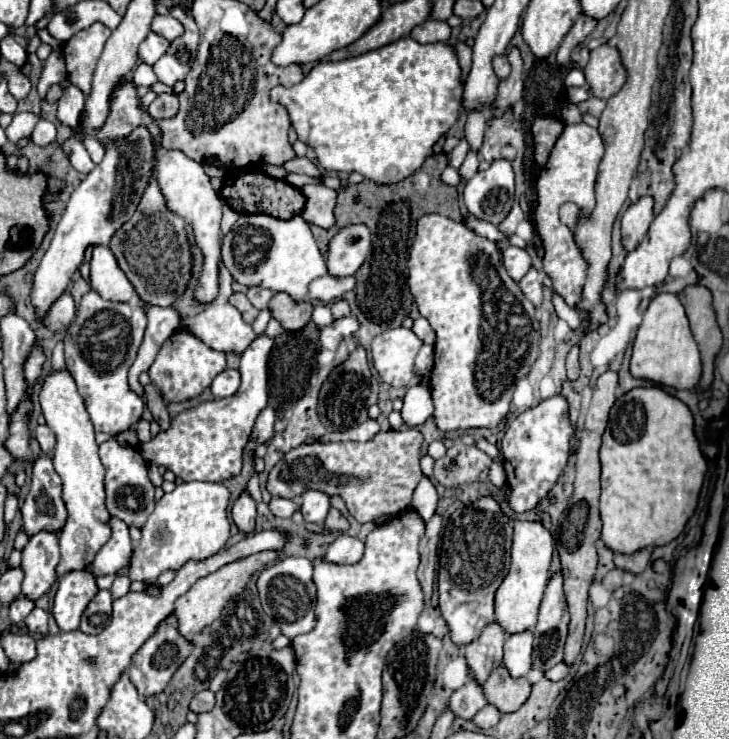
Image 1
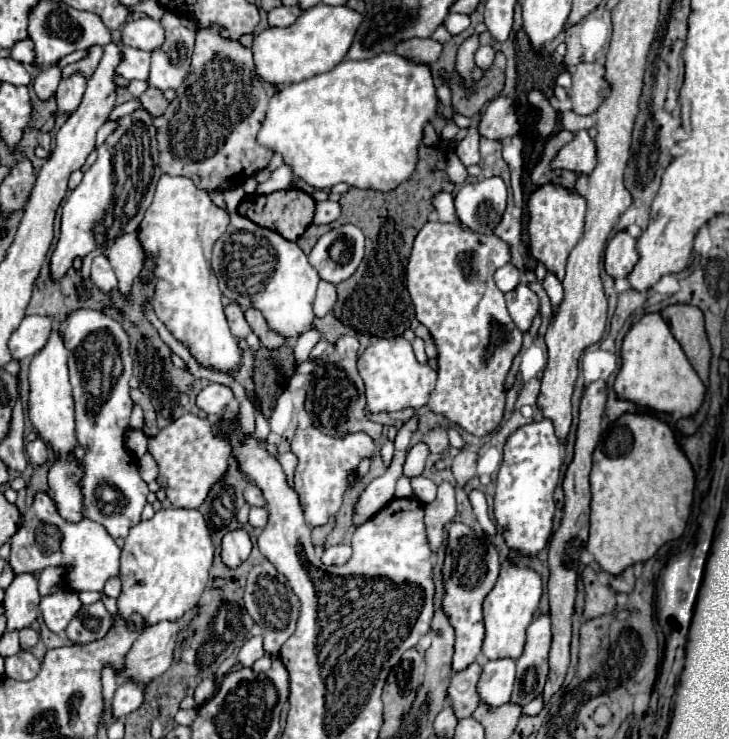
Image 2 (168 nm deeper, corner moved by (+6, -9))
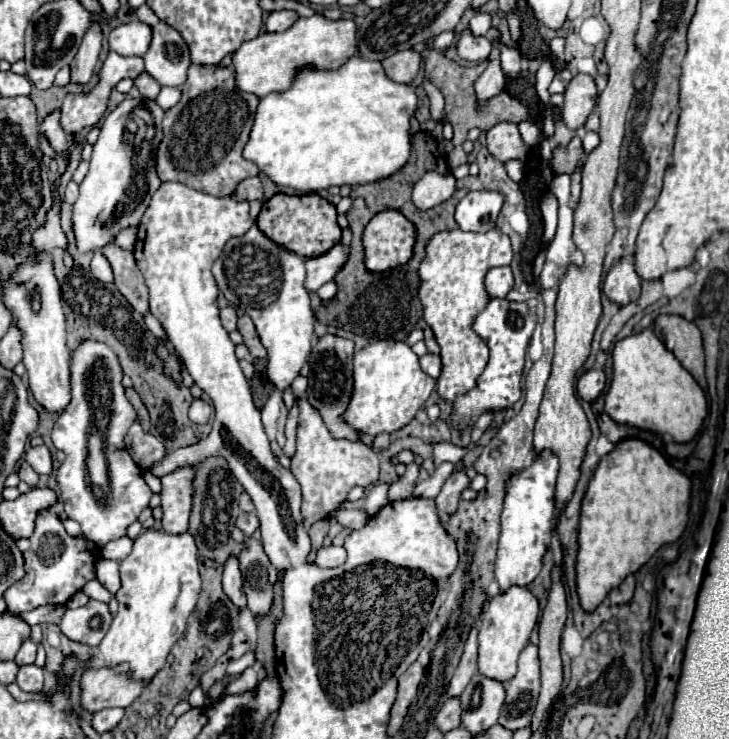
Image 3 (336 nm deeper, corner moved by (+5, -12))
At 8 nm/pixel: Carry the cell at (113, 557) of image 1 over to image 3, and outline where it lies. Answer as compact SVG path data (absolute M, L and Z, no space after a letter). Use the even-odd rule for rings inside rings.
M40 510L36 516L36 528L30 536L30 548L24 552L24 578L14 582L6 592L8 610L14 614L22 614L30 608L38 608L44 604L64 604L78 590L84 588L86 582L96 578L96 562L100 560L100 548L94 546L84 536L70 536L62 520L50 510Z

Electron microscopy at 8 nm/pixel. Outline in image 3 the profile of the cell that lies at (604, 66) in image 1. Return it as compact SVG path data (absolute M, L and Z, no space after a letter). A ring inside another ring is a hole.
M576 74L564 92L564 122L578 130L584 126L588 114L594 110L598 96L596 82L590 74Z

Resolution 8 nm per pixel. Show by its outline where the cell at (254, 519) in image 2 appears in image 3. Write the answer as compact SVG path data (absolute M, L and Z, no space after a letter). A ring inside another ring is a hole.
M242 512L242 514L238 516L238 520L236 520L236 526L250 538L250 536L258 530L258 526L260 526L260 524L258 524L258 516L256 516L254 512L250 512L250 514L248 514L248 512Z

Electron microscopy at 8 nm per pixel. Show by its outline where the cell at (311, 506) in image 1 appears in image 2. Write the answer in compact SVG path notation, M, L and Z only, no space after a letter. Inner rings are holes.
M309 427L295 431L291 451L299 459L295 467L295 491L299 493L305 521L311 527L317 527L325 525L329 517L333 517L339 511L343 495L351 485L349 477L355 473L357 465L363 459L373 459L377 449L367 433L349 433L349 437L329 437L317 427Z

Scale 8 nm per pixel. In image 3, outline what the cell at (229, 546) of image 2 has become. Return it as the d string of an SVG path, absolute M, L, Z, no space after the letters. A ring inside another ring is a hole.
M228 556L224 564L222 586L224 586L224 592L230 596L230 600L234 600L234 604L238 604L240 608L246 608L246 596L242 590L242 574L240 574L238 556Z

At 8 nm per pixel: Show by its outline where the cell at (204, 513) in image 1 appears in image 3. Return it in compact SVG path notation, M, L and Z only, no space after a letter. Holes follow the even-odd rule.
M154 528L144 530L134 540L134 548L130 556L126 556L120 562L120 578L122 578L122 588L116 592L116 600L120 608L118 608L118 614L114 616L114 622L108 634L98 646L98 654L90 660L90 668L102 668L102 666L128 662L134 672L132 676L136 680L150 680L164 666L164 660L170 648L182 636L186 628L186 620L196 608L198 594L202 590L202 580L198 572L198 548L196 548L194 536L190 532L168 534L164 530L154 530Z

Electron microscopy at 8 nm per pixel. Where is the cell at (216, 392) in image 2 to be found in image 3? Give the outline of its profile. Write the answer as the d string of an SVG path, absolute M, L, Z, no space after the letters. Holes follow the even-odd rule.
M198 398L190 406L190 420L196 422L196 424L206 424L210 420L212 412L214 412L212 404L206 402L206 400L202 400L202 398Z

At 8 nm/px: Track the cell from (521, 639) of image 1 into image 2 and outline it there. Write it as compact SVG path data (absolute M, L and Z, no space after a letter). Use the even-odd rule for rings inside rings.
M495 659L487 661L481 669L481 681L477 683L479 701L489 707L499 707L509 703L515 681L515 661Z

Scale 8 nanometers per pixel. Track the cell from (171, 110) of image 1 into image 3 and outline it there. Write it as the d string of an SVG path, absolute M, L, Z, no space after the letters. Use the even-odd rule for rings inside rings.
M144 72L142 76L138 76L138 80L134 80L134 84L136 84L136 88L140 90L142 98L156 100L156 96L160 94L160 84L158 84L152 76L148 76L146 72Z

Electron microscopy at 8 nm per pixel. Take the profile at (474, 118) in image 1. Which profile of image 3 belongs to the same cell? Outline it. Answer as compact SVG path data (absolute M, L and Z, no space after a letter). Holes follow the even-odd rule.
M476 12L474 18L470 20L470 32L474 36L486 36L488 30L492 28L492 22L490 22L490 14L484 14L484 12Z

